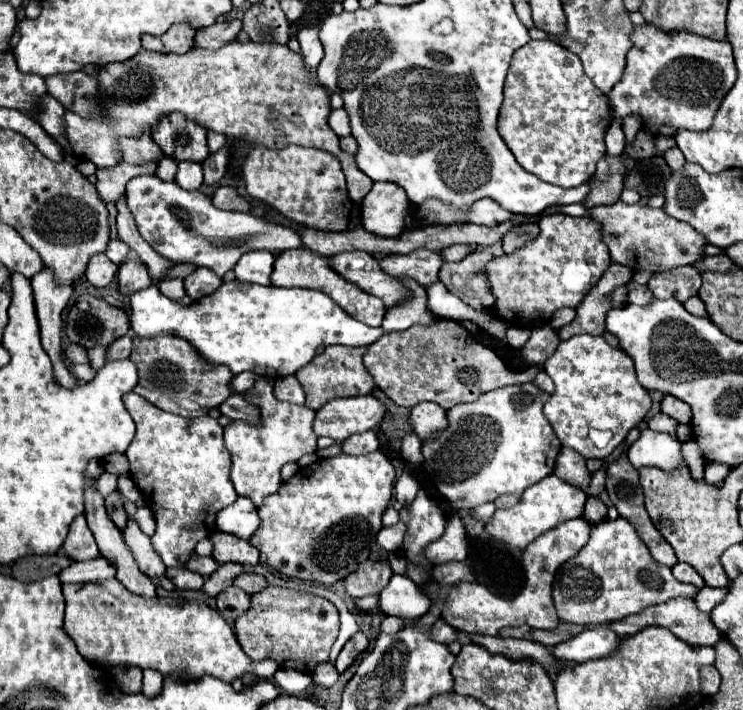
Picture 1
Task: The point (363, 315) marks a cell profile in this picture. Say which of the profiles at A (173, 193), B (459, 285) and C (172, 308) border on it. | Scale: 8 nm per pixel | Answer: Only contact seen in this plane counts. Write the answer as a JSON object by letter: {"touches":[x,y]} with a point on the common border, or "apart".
{"A":{"touches":[288,250]},"B":"apart","C":{"touches":[332,299]}}

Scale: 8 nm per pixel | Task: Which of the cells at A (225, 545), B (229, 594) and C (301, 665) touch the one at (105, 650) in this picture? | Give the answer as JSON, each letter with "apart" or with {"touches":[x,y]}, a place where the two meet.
{"A":"apart","B":{"touches":[223,617]},"C":{"touches":[245,652]}}

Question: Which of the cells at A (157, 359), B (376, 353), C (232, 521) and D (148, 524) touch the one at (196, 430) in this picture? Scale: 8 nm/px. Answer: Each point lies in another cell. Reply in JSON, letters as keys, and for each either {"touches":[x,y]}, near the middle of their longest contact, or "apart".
{"A":{"touches":[166,410]},"B":"apart","C":{"touches":[221,509]},"D":{"touches":[153,518]}}

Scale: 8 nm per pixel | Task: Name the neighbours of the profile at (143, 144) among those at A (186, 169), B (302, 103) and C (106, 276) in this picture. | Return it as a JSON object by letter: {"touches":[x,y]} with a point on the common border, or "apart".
{"A":"apart","B":{"touches":[128,136]},"C":"apart"}

